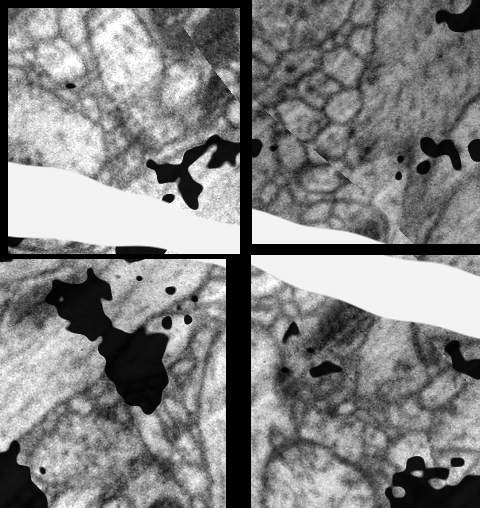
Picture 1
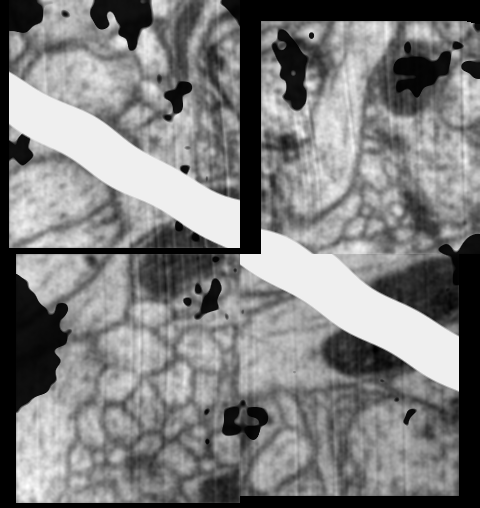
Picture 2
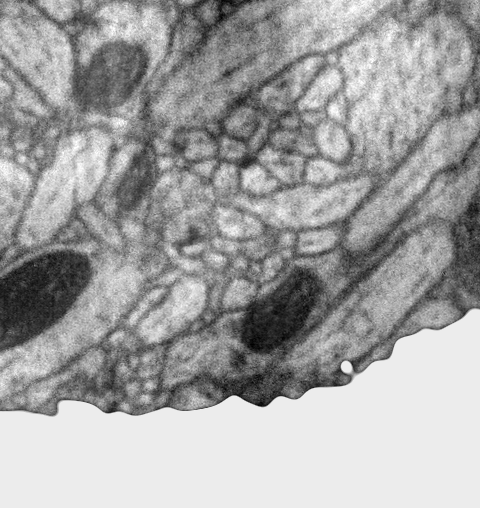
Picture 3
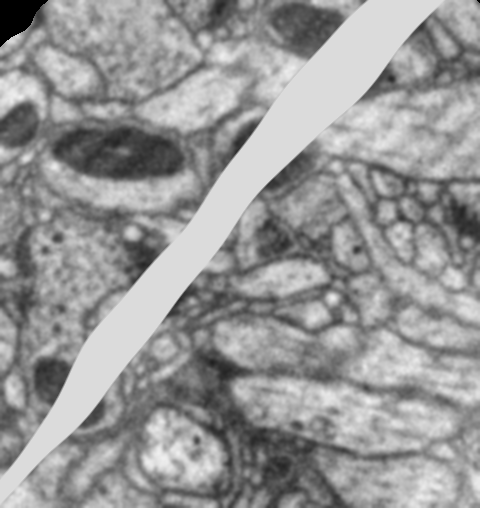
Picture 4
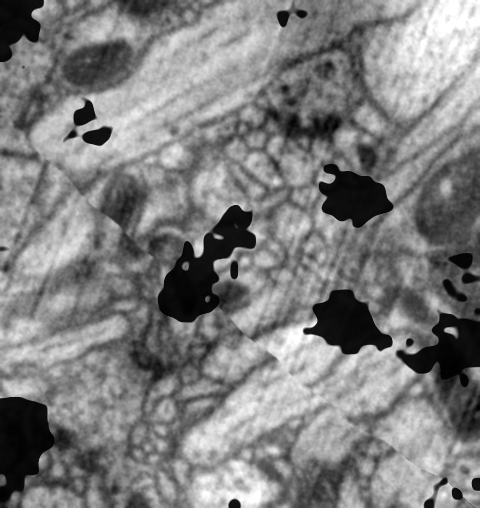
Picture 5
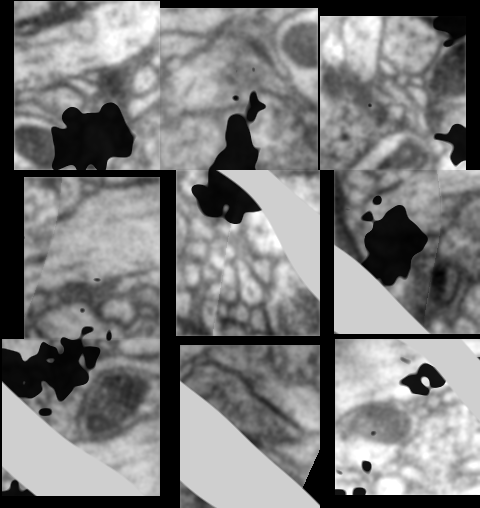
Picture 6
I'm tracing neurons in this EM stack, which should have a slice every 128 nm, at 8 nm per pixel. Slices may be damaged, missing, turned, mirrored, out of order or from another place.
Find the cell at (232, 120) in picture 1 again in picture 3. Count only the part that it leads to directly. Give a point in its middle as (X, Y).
(193, 145)

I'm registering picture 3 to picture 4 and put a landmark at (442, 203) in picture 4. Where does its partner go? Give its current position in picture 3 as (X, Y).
(261, 125)

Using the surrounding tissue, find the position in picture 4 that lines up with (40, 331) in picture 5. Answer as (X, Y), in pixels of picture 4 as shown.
(85, 174)

